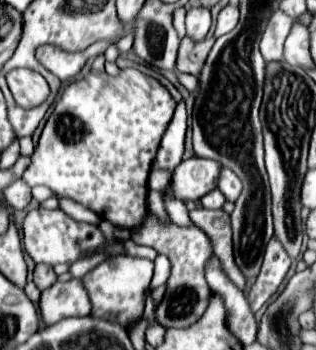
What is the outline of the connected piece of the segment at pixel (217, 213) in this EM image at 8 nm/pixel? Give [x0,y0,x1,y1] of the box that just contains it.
[191,208,245,288]

